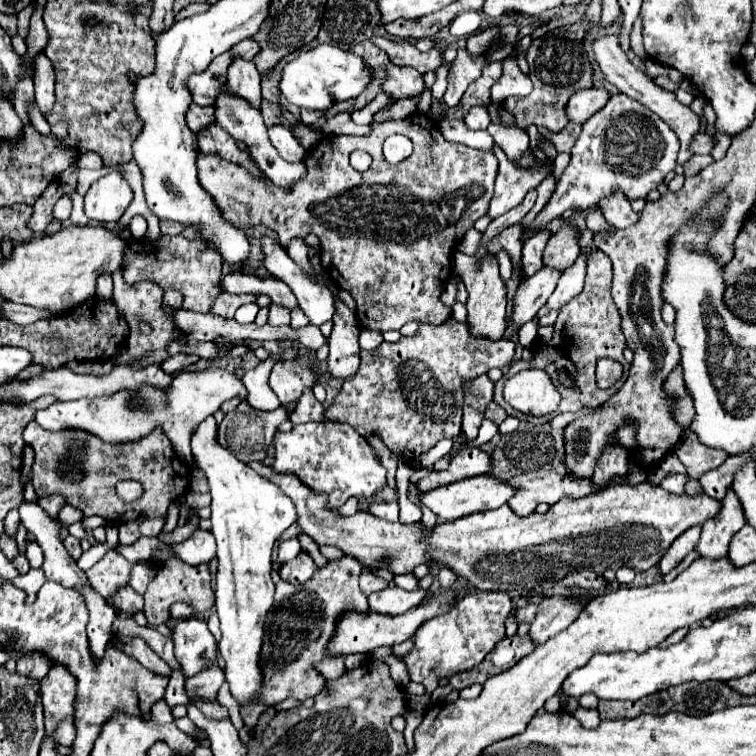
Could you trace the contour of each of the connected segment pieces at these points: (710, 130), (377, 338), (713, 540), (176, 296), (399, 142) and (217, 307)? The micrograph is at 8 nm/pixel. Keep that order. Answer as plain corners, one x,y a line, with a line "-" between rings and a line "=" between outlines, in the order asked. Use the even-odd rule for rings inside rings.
707,125
707,129
705,129
705,133
711,135
713,141
715,141
715,145
713,145
713,149
711,149
713,161
723,159
725,153
727,153
727,149
729,149
729,145
731,145
731,135
727,135
725,131
719,131
719,129
715,129
715,127
709,127
709,125
=
363,329
361,331
361,349
377,349
379,345
383,343
383,335
379,331
369,331
369,329
=
731,489
727,497
721,501
721,505
723,505
723,513
719,513
715,521
707,521
707,525
703,525
701,539
695,547
699,557
705,559
725,557
733,533
745,525
743,509
739,509
739,501
735,501
735,493
731,493
=
165,291
163,293
163,305
169,305
173,309
181,309
183,307
183,295
179,291
=
391,135
385,139
383,153
389,163
405,161
411,155
411,151
413,151
413,143
411,143
411,139
403,137
403,135
=
219,293
215,303
211,305
211,313
219,315
223,319
231,319
235,315
235,311
245,305
245,303
255,303
257,297
255,295
229,295
229,293

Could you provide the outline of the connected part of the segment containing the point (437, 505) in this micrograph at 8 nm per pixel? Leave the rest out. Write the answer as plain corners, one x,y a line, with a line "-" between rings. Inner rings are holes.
479,475
479,477
455,481
451,485
441,485
441,487
435,487
435,489
427,491
427,493
421,493
419,501
427,509
431,509
437,517
441,517
443,521
455,521
455,519
467,517
471,513
479,513
479,511
501,507
503,503
507,503
511,493
513,493
513,489
509,489
509,485
505,481
491,479
489,475

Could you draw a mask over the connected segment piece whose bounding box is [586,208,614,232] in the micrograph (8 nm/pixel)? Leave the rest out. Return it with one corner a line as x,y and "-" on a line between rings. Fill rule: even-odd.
593,208
592,211
588,213
586,224
588,229
594,232
611,232
614,229
613,226
605,221
601,212
599,210
596,210
596,208

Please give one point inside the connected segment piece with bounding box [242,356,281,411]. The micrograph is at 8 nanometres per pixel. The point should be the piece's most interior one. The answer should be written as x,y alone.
256,380

